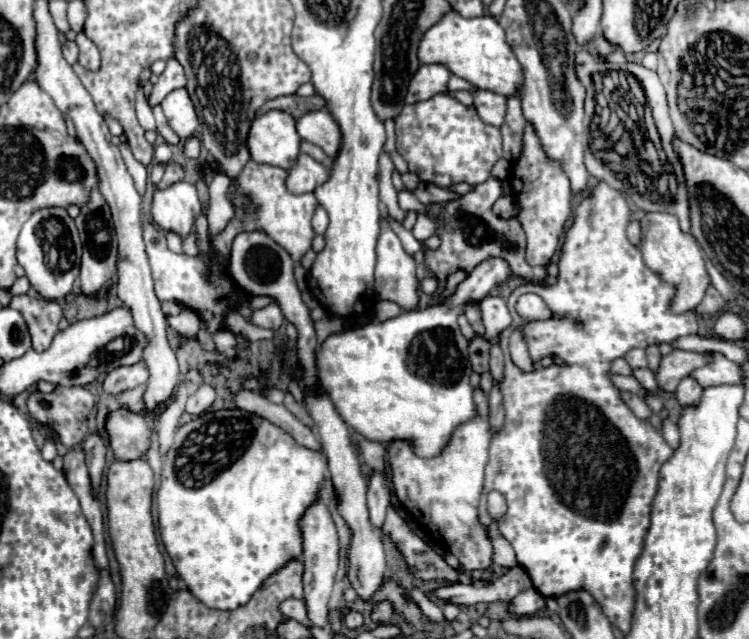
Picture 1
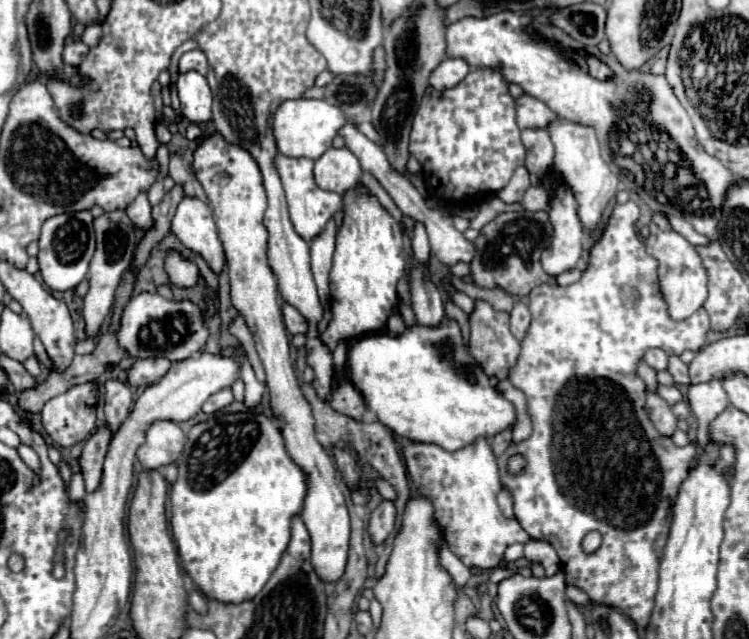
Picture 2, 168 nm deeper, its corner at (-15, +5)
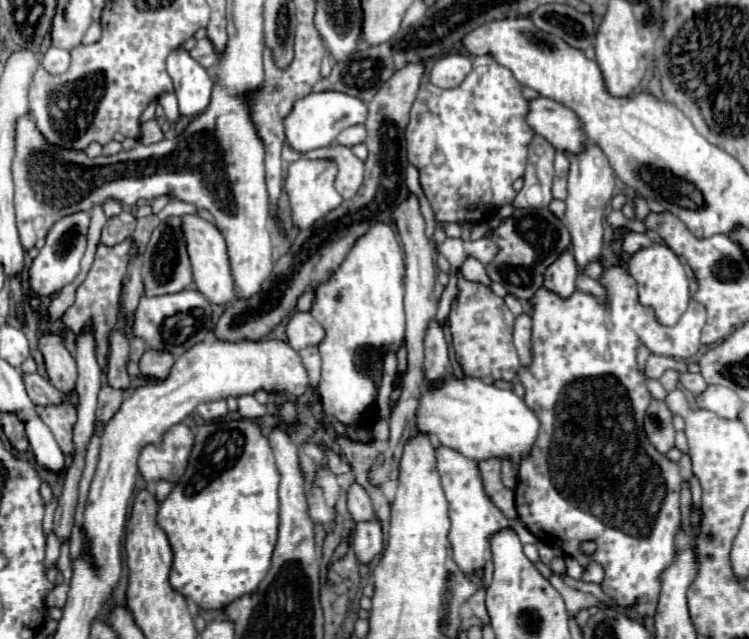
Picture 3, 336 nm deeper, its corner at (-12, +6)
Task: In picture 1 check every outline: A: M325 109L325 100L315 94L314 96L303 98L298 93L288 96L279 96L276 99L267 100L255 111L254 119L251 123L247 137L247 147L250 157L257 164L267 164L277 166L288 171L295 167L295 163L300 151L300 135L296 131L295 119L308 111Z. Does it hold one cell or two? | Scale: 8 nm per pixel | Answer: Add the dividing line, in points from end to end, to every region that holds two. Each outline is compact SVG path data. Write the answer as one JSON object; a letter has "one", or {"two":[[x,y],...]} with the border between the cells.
{"A":{"two":[[254,117],[270,109],[279,109],[286,111],[294,119]]}}

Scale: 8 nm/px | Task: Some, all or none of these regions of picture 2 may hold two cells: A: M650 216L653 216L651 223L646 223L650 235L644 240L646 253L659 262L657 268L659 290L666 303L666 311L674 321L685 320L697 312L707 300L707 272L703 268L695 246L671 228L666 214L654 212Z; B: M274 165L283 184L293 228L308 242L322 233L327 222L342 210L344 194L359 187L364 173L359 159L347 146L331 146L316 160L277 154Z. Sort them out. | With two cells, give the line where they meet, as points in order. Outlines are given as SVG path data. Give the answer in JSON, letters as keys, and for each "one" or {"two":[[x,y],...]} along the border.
{"A":"one","B":{"two":[[314,160],[314,180],[323,189],[334,191],[342,196]]}}

